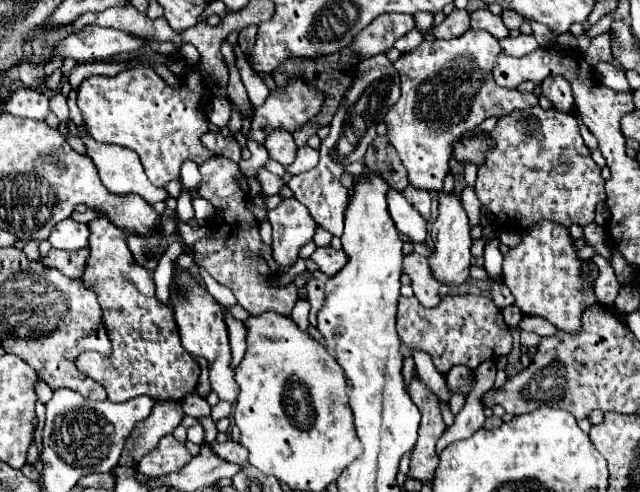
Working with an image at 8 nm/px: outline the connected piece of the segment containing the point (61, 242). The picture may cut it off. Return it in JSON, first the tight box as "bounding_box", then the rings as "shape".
{"bounding_box":[49,218,89,250],"shape":[[[67,218],[67,220],[59,222],[51,230],[49,242],[51,242],[53,248],[61,248],[61,250],[81,250],[81,248],[87,248],[87,238],[89,238],[87,224],[75,222],[73,218]]]}

